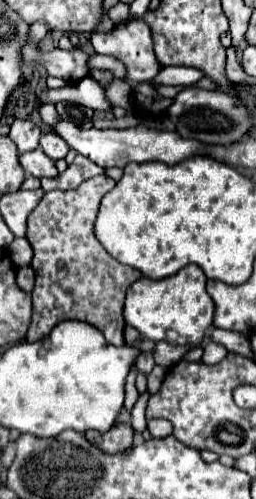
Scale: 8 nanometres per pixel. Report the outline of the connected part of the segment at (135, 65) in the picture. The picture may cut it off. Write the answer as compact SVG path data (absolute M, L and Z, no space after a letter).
M136 17L126 23L118 23L108 33L92 33L90 41L92 41L92 47L96 53L112 55L118 61L122 61L126 66L127 78L134 83L152 81L152 77L156 77L156 73L162 69L162 65L158 63L156 53L152 49L152 29L148 29L148 23L144 21L144 17Z

